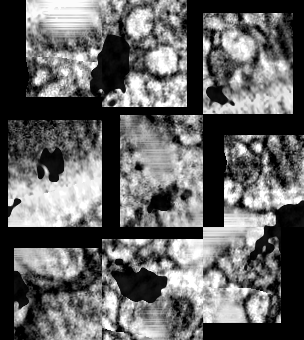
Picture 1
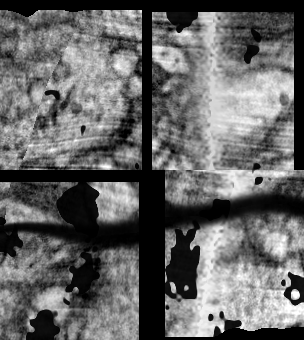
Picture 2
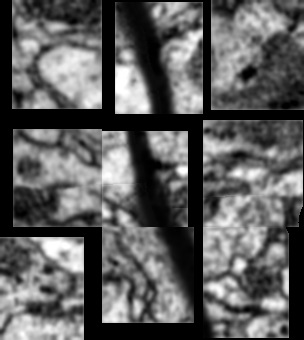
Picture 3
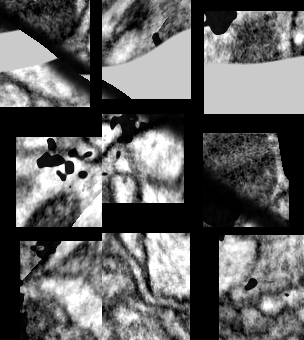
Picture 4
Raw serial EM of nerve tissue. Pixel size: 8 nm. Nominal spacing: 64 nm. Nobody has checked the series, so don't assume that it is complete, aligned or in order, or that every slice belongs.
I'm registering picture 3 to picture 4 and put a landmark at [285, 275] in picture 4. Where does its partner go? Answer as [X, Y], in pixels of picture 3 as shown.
[208, 269]

